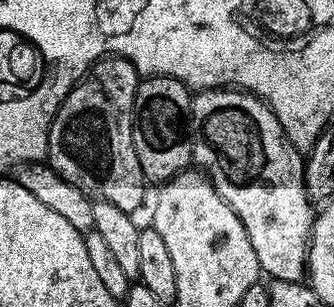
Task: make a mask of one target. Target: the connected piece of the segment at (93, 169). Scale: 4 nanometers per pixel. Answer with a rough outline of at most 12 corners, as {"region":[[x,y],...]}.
{"region":[[105,55],[60,103],[47,163],[139,213],[141,77]]}

